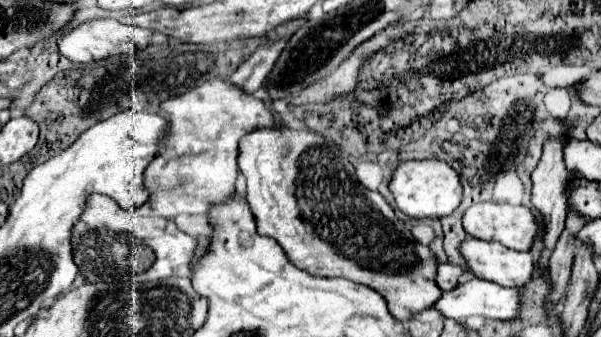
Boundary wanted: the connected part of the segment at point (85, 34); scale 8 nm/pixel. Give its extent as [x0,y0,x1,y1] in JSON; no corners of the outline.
[58,18,154,64]

